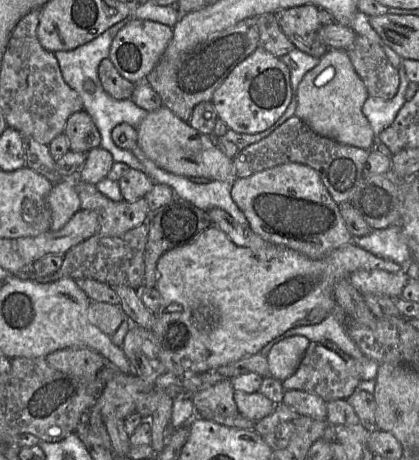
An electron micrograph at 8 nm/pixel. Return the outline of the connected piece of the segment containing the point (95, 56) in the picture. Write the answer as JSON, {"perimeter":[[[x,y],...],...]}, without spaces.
{"perimeter":[[[131,18],[124,19],[90,42],[81,45],[70,51],[54,52],[64,81],[74,89],[83,101],[83,110],[93,119],[101,135],[100,147],[108,150],[114,162],[123,162],[130,168],[139,170],[147,174],[147,169],[137,160],[132,151],[119,148],[111,137],[112,129],[121,123],[127,123],[137,128],[148,112],[138,107],[132,99],[117,100],[109,95],[102,87],[98,77],[98,67],[103,59],[108,58],[110,45],[115,35],[121,30]]]}

